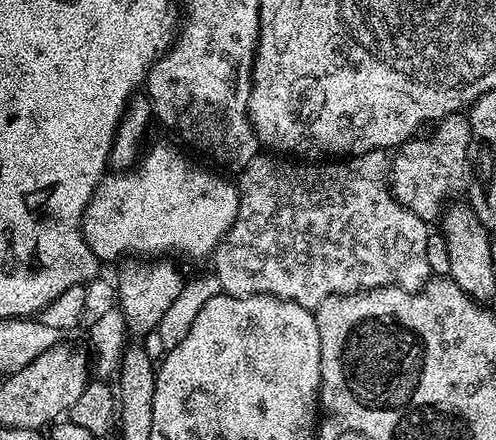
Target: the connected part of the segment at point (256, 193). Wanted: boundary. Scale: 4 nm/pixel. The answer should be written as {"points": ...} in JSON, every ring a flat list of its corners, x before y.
{"points":[[375,149,369,153,357,153,355,155,345,156,343,159,328,159,325,165,312,165,316,163,305,163,300,159,285,159,280,155,258,155,247,165,245,169,239,174,238,188,240,191,240,202,238,203,238,215,234,219,234,223,230,227,230,231,225,235,223,241,220,242,220,248,214,254,214,262,216,261,216,269,214,269,214,276,220,281,220,288,225,293,229,293,232,297,253,297,255,293,262,293,269,297,283,297,286,301,293,301,302,307,315,310,316,306,320,304,320,300,324,297,335,297,346,293,362,293,369,289,381,289,383,285,396,285,399,289,411,289,419,291,428,284,430,280,430,263,426,263,426,239,430,232,429,222,418,219,418,215,414,215,414,211,410,211,406,207,402,207,402,203,398,203,398,199,392,194,392,186,390,184,390,157,387,152]]}

